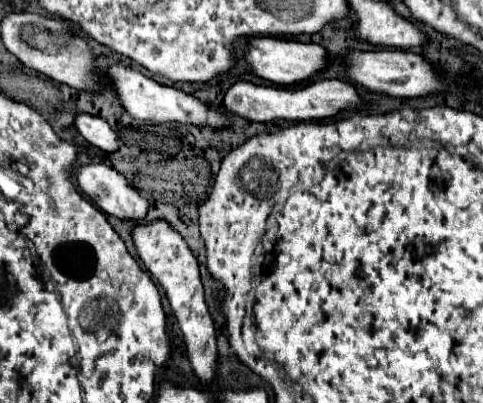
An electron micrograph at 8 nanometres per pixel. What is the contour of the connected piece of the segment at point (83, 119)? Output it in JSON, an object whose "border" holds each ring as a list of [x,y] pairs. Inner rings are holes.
{"border":[[[78,114],[76,116],[76,128],[78,132],[96,148],[104,152],[116,152],[118,150],[118,140],[114,130],[108,126],[106,120],[90,114]]]}

